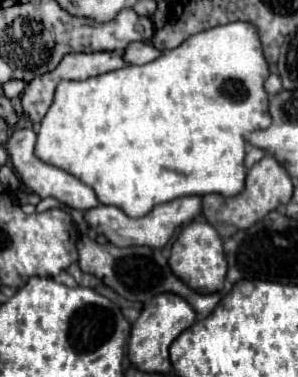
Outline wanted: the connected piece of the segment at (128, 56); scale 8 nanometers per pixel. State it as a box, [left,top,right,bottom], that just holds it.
[125,42,161,64]

